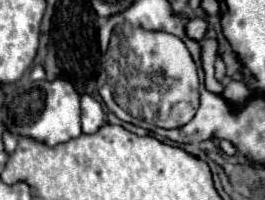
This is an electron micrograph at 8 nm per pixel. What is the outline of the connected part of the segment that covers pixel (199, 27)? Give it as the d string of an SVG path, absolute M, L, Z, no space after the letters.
M192 18L192 20L186 24L186 34L188 34L192 40L202 40L206 28L208 28L208 24L206 24L204 18Z

